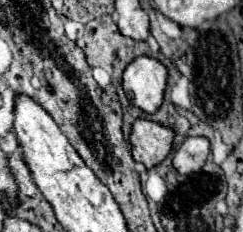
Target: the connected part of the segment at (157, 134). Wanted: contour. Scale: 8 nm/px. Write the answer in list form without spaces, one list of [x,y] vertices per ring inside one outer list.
[[[136,119],[132,125],[130,143],[134,145],[132,155],[136,161],[144,163],[146,169],[164,161],[174,143],[174,131],[150,119]]]

